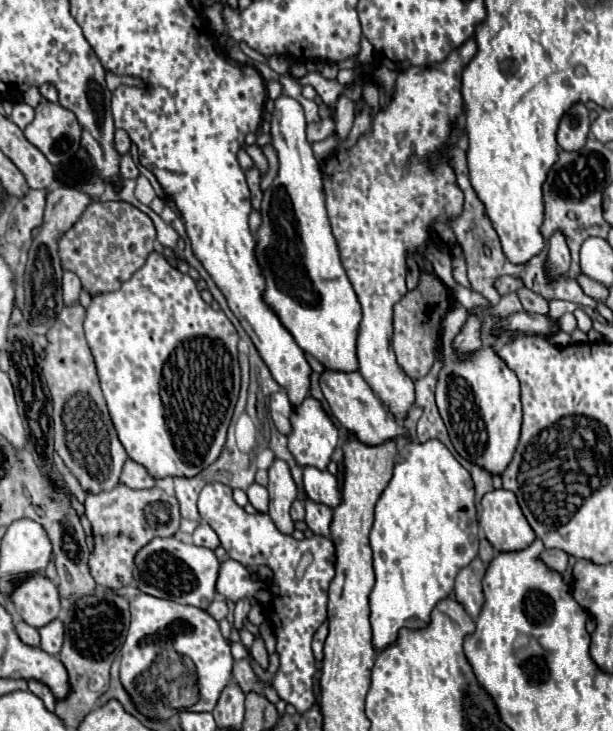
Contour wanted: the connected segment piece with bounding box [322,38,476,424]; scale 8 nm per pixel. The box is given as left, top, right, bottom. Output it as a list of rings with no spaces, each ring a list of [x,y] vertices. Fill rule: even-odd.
[[[466,40],[458,50],[452,50],[444,62],[438,62],[428,68],[410,66],[398,74],[394,98],[390,100],[384,112],[372,120],[370,134],[362,136],[358,144],[346,152],[336,152],[326,160],[324,174],[324,194],[326,210],[336,238],[342,266],[348,274],[348,280],[354,286],[356,298],[362,306],[362,322],[358,328],[358,370],[384,406],[394,414],[396,422],[402,424],[408,410],[414,404],[414,382],[402,372],[392,350],[392,306],[406,294],[406,254],[424,252],[424,244],[430,238],[430,228],[434,220],[446,222],[462,210],[462,190],[456,186],[454,170],[442,160],[436,168],[430,168],[426,154],[438,152],[450,134],[452,122],[458,112],[462,112],[462,70],[476,54],[476,40]]]

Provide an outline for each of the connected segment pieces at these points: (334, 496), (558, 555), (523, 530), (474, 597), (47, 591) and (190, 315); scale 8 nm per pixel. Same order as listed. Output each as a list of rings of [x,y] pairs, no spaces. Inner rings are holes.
[[[304,466],[304,490],[314,502],[322,502],[330,508],[340,504],[338,480],[328,470],[318,470],[314,466]]]
[[[554,548],[554,550],[544,550],[540,558],[546,562],[548,568],[552,568],[552,570],[556,570],[556,572],[560,572],[560,574],[568,568],[568,554],[566,554],[564,550],[558,550],[558,548]]]
[[[498,488],[482,498],[480,526],[498,552],[522,550],[534,542],[536,534],[526,522],[514,492]]]
[[[480,558],[470,562],[466,568],[462,568],[456,576],[456,586],[454,586],[454,596],[458,602],[464,604],[466,612],[476,620],[484,602],[482,594],[482,578],[486,574],[486,566],[482,564]]]
[[[42,572],[26,574],[22,582],[16,582],[8,600],[16,612],[34,628],[42,628],[52,622],[60,612],[58,586]]]
[[[152,252],[146,260],[146,264],[128,280],[124,282],[116,292],[108,292],[108,294],[98,294],[92,298],[92,304],[86,310],[86,320],[84,320],[84,332],[86,332],[86,340],[88,346],[92,350],[92,356],[96,360],[96,368],[98,368],[98,378],[102,384],[102,392],[106,398],[108,410],[110,410],[110,418],[114,422],[114,428],[118,432],[118,438],[122,442],[122,446],[126,448],[128,456],[146,466],[148,472],[156,478],[164,478],[164,476],[196,476],[200,470],[208,468],[218,456],[220,450],[224,448],[226,442],[226,430],[232,418],[232,410],[236,406],[236,398],[238,398],[238,390],[240,390],[240,366],[238,366],[238,332],[232,326],[232,322],[226,318],[226,314],[222,310],[214,310],[210,304],[206,304],[196,288],[196,282],[188,276],[182,274],[178,268],[170,266],[166,262],[166,258],[158,252]]]

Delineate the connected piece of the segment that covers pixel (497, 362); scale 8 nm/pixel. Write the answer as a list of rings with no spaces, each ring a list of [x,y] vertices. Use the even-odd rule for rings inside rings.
[[[444,346],[442,364],[436,384],[436,404],[456,452],[492,474],[502,474],[512,460],[522,424],[520,382],[516,374],[498,358],[492,346],[482,346],[466,354],[464,360],[452,346]]]

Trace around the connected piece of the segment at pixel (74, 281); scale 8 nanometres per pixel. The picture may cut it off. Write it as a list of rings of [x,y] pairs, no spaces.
[[[64,272],[62,284],[64,284],[64,304],[66,304],[66,306],[76,304],[76,302],[78,302],[78,294],[80,294],[80,290],[82,290],[78,276],[76,276],[74,272]]]

